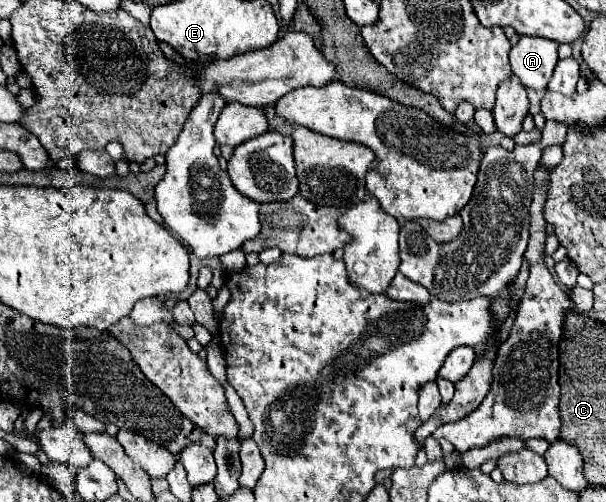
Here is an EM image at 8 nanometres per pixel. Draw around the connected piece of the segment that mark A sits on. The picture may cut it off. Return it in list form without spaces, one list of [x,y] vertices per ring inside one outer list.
[[[522,36],[516,46],[510,50],[510,66],[512,74],[522,82],[524,88],[544,92],[552,72],[558,62],[558,44],[534,38],[534,36]]]

